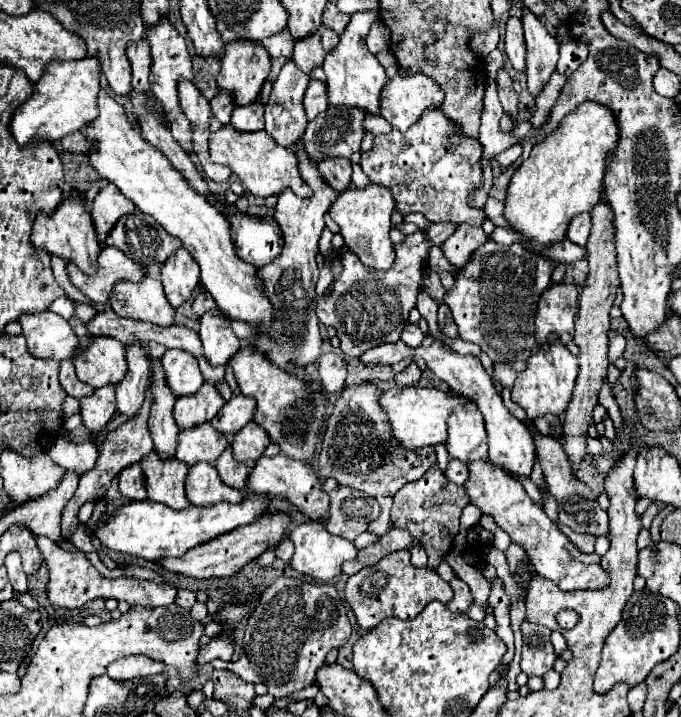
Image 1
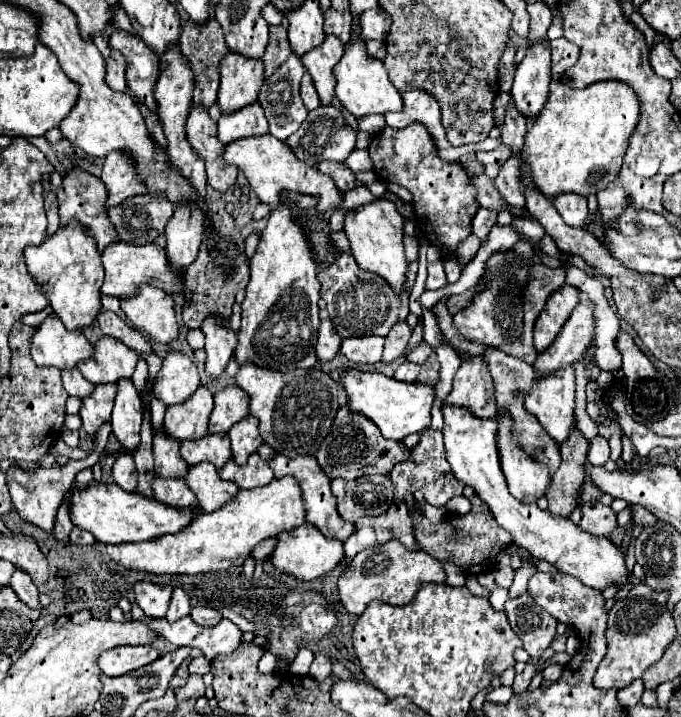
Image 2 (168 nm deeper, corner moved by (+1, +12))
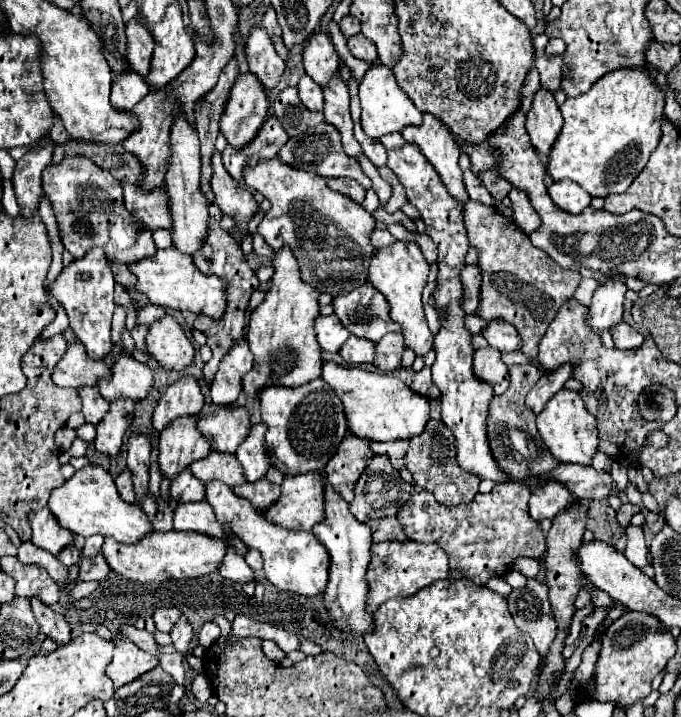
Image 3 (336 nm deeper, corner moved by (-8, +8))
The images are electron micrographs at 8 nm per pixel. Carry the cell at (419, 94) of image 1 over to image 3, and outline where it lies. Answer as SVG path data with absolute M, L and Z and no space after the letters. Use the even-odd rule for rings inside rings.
M424 114L424 122L420 126L408 126L400 134L404 136L406 142L418 146L418 150L426 156L426 160L438 172L450 196L466 204L468 196L462 184L462 170L458 166L460 148L458 144L454 144L450 130L442 122L438 122L434 116Z

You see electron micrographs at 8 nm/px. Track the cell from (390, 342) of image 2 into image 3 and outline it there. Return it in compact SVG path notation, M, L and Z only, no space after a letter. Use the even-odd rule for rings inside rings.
M390 332L376 344L374 350L376 354L372 364L384 372L394 372L400 368L400 358L404 354L404 338L400 332Z

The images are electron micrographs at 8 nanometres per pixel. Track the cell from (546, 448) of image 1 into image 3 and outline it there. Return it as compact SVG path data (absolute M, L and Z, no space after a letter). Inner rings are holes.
M516 364L510 366L510 386L502 396L494 396L490 400L490 420L488 420L488 436L490 436L490 450L494 450L494 460L498 460L498 466L506 470L514 480L524 480L526 476L538 476L546 474L548 468L554 468L558 460L546 452L546 446L542 444L542 438L536 430L536 414L526 410L524 398L530 392L530 388L540 380L540 370L534 364Z

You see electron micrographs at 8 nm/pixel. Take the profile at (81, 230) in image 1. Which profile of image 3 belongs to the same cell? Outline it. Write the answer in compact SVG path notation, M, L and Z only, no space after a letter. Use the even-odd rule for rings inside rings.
M92 248L84 258L66 266L52 282L52 296L62 304L68 314L70 328L76 338L86 346L94 360L104 360L112 352L112 314L114 314L114 274L102 248Z

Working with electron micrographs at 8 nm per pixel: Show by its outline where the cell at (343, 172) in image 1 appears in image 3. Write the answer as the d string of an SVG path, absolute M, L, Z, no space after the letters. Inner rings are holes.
M330 178L330 180L326 180L326 184L332 188L332 190L336 190L336 192L340 192L340 194L344 194L344 196L348 196L350 200L354 200L356 204L362 204L364 202L364 196L366 196L366 190L356 182L356 180L342 180L342 178Z

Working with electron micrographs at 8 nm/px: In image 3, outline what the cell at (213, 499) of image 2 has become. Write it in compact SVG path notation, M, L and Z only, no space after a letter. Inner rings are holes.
M222 482L206 484L206 500L214 508L220 524L230 524L230 530L234 532L234 536L238 536L238 540L242 540L242 544L246 544L246 548L258 550L262 554L264 576L270 584L274 584L278 590L294 592L306 598L316 598L324 592L328 584L330 556L312 532L294 532L268 524L248 500L236 496Z

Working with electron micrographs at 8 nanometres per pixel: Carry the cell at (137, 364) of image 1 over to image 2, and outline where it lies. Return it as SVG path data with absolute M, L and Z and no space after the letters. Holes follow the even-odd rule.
M119 380L111 424L113 434L123 442L123 446L129 452L133 452L139 444L141 418L143 418L143 404L139 392L133 386L133 380Z

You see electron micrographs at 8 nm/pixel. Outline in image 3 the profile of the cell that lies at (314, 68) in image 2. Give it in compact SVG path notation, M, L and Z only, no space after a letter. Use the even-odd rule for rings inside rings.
M336 76L328 88L324 90L324 98L326 98L326 104L324 104L324 116L326 116L326 122L330 122L332 126L338 128L340 136L342 136L342 148L348 156L360 160L362 156L362 148L360 144L356 142L354 138L354 122L350 118L350 98L348 98L348 88L346 84L342 82L340 76Z

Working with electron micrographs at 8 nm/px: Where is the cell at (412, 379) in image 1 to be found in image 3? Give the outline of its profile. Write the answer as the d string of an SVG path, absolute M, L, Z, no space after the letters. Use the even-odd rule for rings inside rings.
M422 368L420 372L416 372L414 378L412 378L412 386L410 388L414 392L418 392L420 396L426 396L426 398L432 398L432 400L440 398L440 390L438 390L438 386L432 380L430 368Z

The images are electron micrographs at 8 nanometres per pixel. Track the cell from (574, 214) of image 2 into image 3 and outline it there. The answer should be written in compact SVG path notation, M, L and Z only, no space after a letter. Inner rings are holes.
M554 180L548 186L548 194L552 198L552 202L570 212L570 214L580 214L586 206L590 206L590 194L584 192L578 184L574 184L572 180Z

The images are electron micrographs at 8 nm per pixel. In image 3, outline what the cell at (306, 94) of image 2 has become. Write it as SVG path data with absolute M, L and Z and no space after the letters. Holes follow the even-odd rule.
M302 76L298 82L298 98L308 110L322 110L324 108L324 94L322 88L310 80L310 76Z

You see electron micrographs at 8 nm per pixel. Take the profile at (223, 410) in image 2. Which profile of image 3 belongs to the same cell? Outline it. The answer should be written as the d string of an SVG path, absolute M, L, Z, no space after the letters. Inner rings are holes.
M234 406L234 408L220 408L212 416L200 418L198 420L198 430L200 430L200 434L206 440L210 440L212 450L234 454L236 448L246 440L248 432L250 432L250 418L248 418L248 412L244 408L238 408L238 406Z

